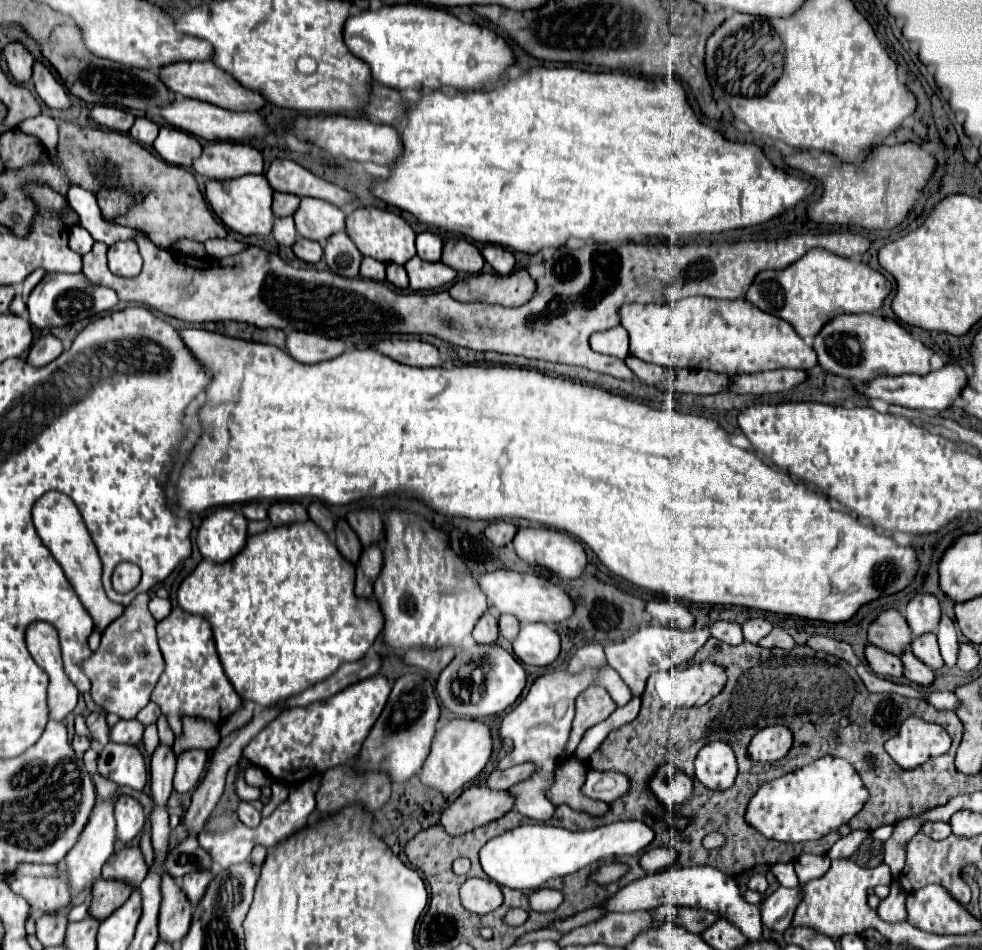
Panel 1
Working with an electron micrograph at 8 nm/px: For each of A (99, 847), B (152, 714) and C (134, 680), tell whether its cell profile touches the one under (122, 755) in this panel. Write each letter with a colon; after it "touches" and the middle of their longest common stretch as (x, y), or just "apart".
A: touches (131, 788)
B: apart
C: apart

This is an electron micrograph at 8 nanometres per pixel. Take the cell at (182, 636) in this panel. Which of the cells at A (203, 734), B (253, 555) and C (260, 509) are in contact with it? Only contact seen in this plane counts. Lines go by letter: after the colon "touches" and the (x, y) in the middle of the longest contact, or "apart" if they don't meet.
A: touches (195, 716)
B: touches (215, 647)
C: apart

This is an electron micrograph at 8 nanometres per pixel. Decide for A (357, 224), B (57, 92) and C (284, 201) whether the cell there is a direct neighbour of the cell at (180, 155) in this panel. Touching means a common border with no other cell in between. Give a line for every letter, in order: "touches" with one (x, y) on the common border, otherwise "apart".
A: apart
B: apart
C: apart

